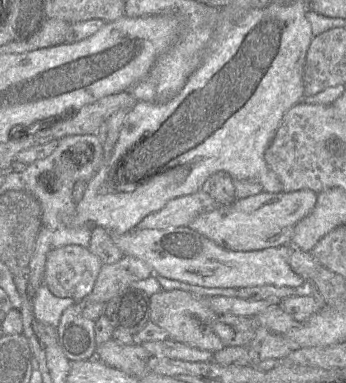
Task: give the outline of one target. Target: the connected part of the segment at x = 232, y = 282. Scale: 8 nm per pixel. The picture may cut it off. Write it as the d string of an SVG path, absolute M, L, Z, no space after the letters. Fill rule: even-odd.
M188 226L166 229L134 229L114 235L113 241L124 255L147 263L154 274L206 288L245 288L273 285L306 290L308 281L289 265L294 246L285 245L257 251L231 251Z

